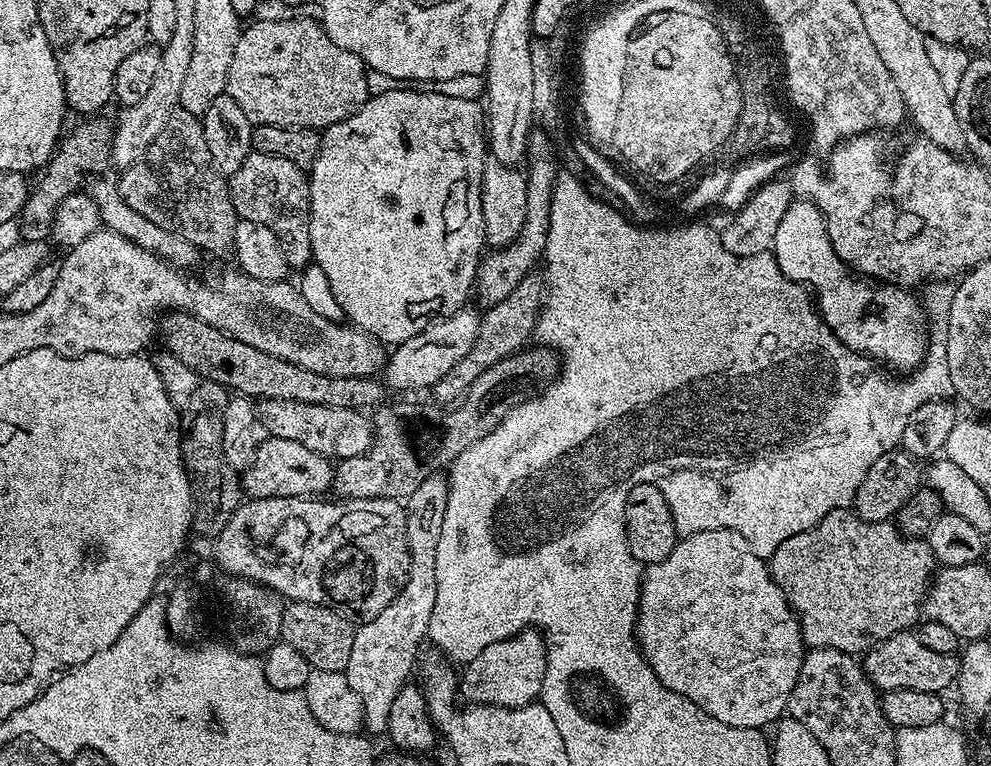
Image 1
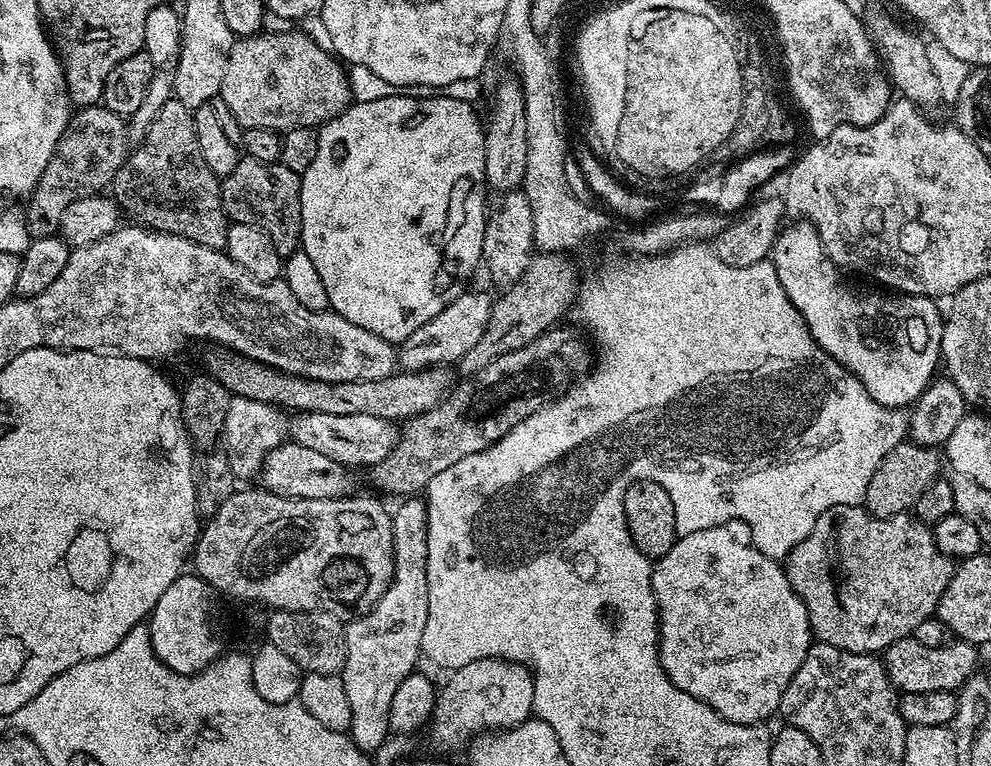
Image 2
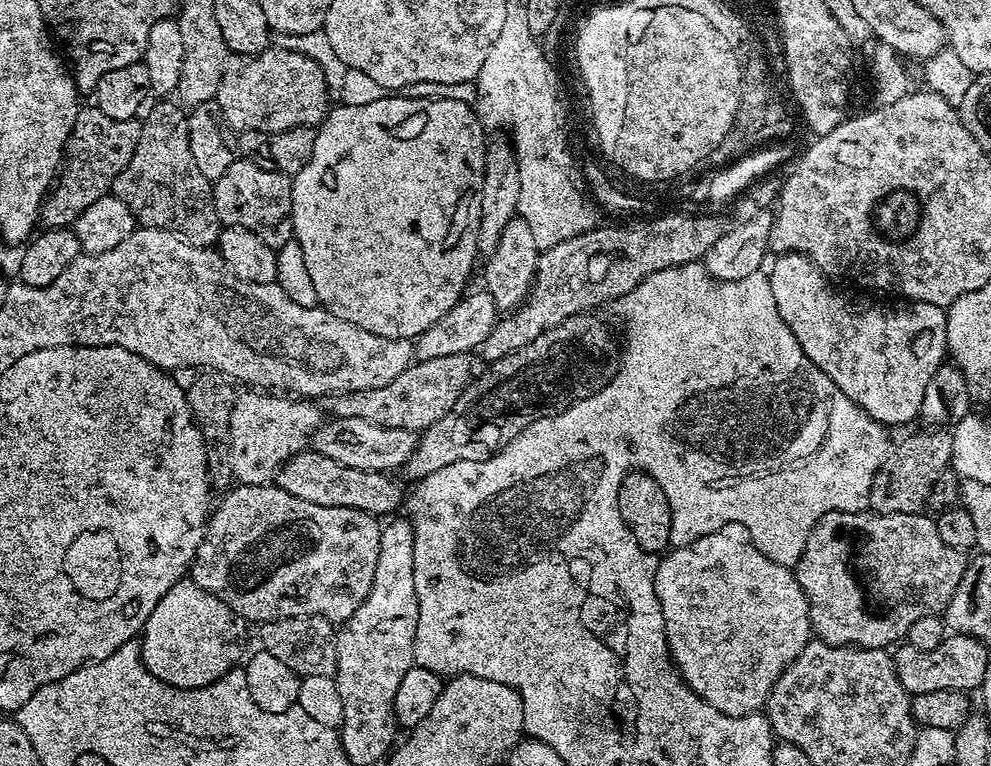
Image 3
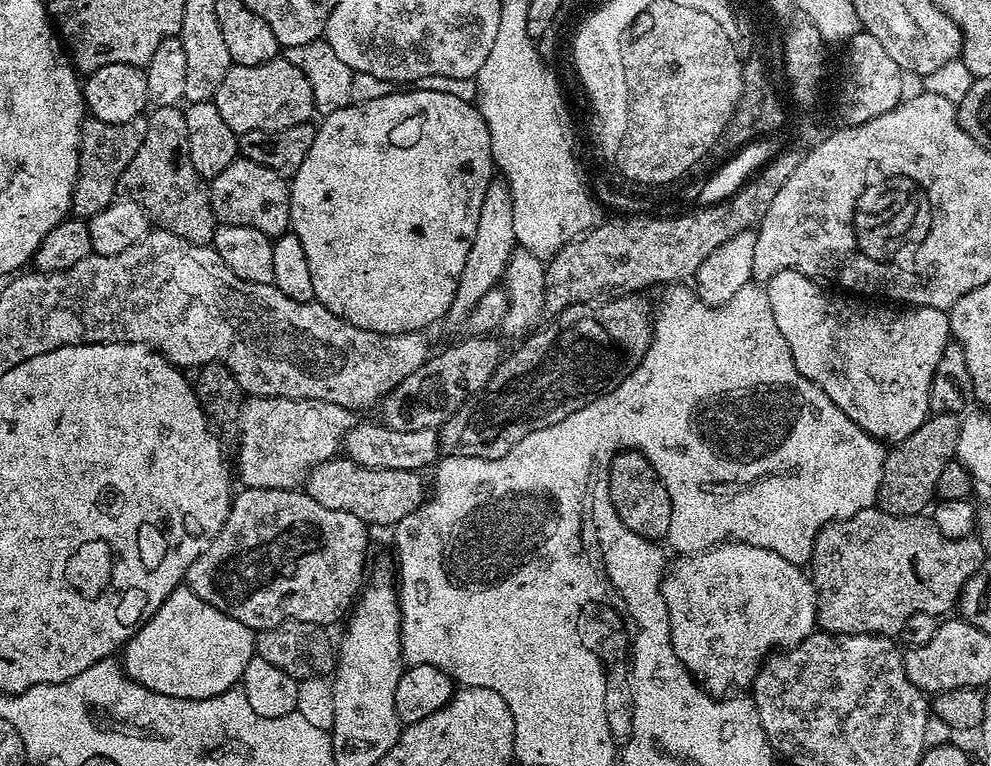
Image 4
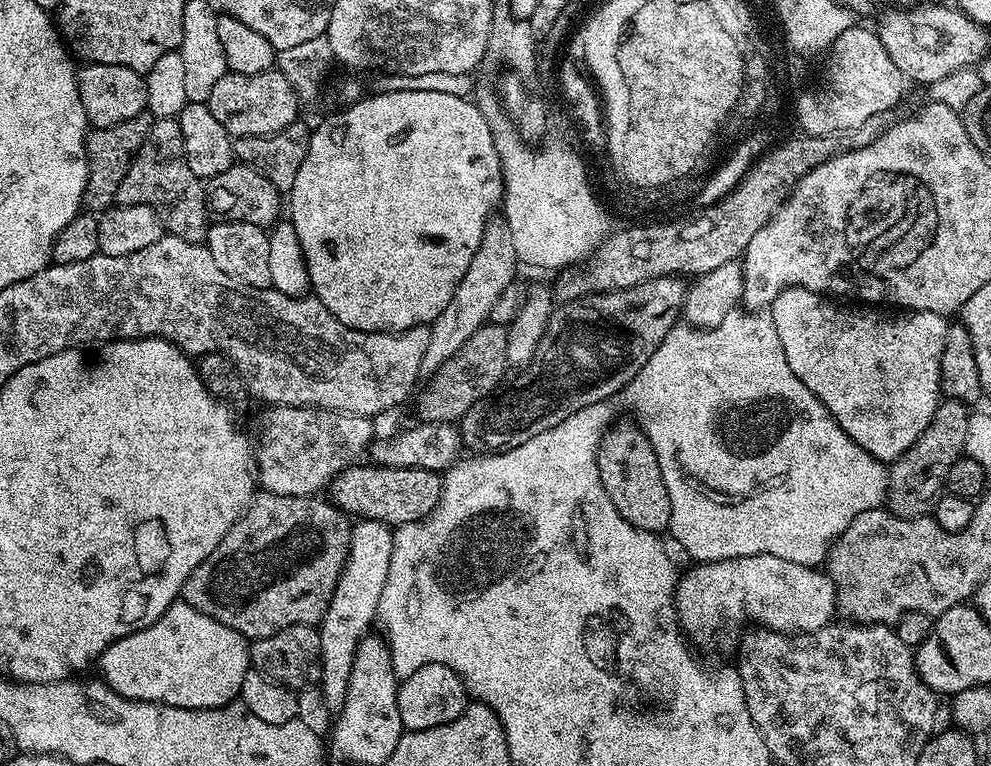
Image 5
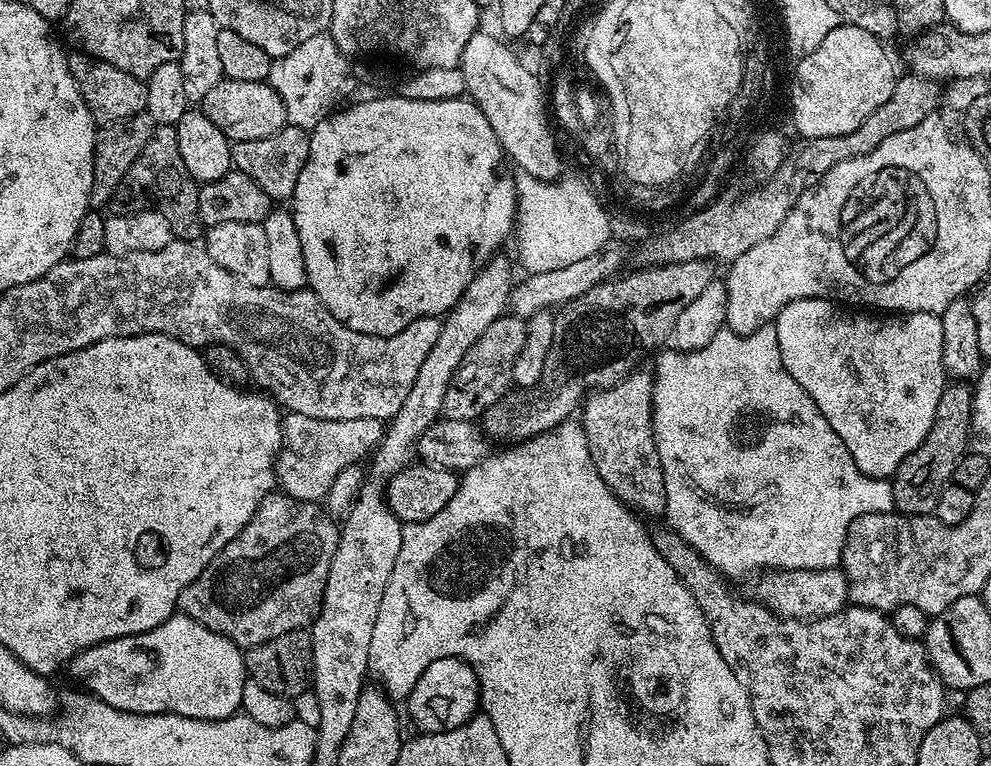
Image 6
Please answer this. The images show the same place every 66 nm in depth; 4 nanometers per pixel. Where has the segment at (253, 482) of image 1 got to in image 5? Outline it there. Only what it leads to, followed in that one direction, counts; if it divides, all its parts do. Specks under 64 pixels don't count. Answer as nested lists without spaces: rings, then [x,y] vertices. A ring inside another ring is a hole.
[[[374,464],[344,468],[328,487],[331,503],[345,515],[381,521],[389,526],[418,522],[438,506],[444,482],[439,472],[421,468],[382,468]]]

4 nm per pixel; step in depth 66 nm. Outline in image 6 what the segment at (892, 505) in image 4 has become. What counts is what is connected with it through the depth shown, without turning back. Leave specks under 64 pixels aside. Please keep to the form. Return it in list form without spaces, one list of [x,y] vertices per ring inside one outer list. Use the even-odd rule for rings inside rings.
[[[964,382],[949,383],[938,398],[936,421],[930,426],[922,446],[914,450],[898,466],[890,478],[894,494],[895,511],[905,516],[931,516],[938,506],[938,494],[947,484],[952,483],[954,466],[969,451],[968,436],[972,431],[972,394],[973,389]]]

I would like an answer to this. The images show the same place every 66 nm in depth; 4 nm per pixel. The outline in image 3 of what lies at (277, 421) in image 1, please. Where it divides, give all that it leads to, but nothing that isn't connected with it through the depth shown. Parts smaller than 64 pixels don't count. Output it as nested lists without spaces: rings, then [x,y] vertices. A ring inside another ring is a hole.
[[[328,418],[316,429],[310,441],[311,451],[332,458],[343,466],[357,470],[391,473],[392,468],[403,469],[414,454],[417,433],[410,430],[394,430],[390,426],[374,426],[374,422],[362,422],[362,418]]]

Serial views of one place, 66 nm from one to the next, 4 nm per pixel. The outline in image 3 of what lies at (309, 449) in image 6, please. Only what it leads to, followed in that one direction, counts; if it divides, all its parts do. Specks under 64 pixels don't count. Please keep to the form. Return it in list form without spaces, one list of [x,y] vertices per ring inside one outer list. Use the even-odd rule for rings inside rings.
[[[244,390],[239,393],[234,402],[234,410],[230,414],[230,430],[228,431],[228,461],[232,463],[232,475],[241,484],[267,484],[277,479],[277,473],[292,456],[305,451],[311,438],[322,423],[322,408],[319,403],[308,398],[293,398],[288,394],[273,394],[268,390]]]

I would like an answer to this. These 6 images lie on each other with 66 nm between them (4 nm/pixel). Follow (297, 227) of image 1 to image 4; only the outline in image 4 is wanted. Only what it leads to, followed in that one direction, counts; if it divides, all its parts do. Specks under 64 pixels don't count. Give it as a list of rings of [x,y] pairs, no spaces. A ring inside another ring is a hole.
[[[237,158],[208,184],[210,206],[220,224],[254,226],[262,234],[278,237],[289,231],[292,223],[292,190],[289,181],[258,162]]]

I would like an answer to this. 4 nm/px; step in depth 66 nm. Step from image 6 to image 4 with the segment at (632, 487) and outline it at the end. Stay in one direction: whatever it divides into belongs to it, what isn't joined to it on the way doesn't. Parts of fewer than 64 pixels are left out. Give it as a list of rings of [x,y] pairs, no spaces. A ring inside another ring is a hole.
[[[629,450],[619,452],[612,458],[612,466],[608,469],[608,489],[610,498],[614,502],[614,510],[618,510],[618,518],[634,534],[638,534],[644,540],[660,542],[672,530],[672,507],[670,506],[670,494],[658,478],[654,466],[650,466],[648,459],[641,452]]]

